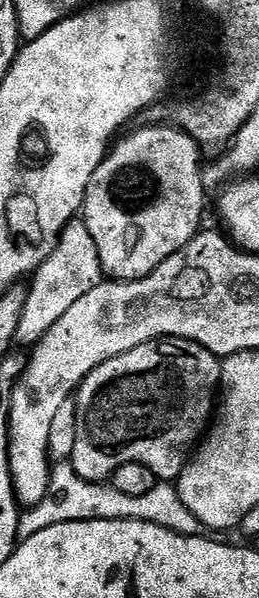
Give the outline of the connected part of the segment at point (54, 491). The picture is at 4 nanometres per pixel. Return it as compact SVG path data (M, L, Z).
M72 461L58 462L53 466L53 484L49 494L37 506L28 507L22 513L17 525L18 539L24 540L35 536L35 532L43 532L43 528L51 528L55 524L68 522L94 522L95 520L127 520L128 522L150 522L156 526L167 528L176 534L192 538L210 538L212 542L221 542L224 546L234 545L234 535L227 530L210 530L183 504L176 485L158 481L151 492L144 496L127 496L119 492L112 484L88 482L75 472Z

